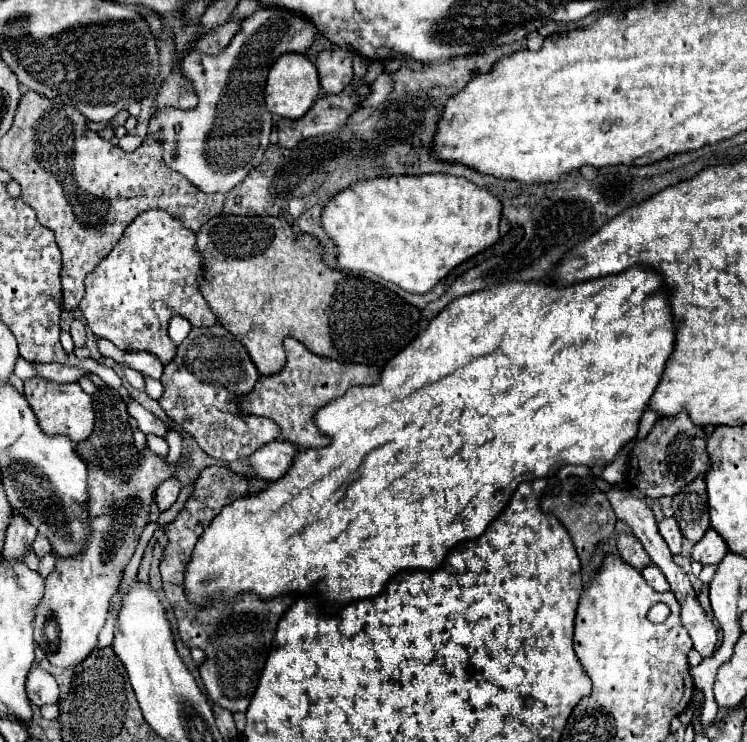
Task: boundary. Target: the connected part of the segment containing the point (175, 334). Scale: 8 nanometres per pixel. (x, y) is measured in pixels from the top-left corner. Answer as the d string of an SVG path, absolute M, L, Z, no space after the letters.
M173 318L171 320L171 328L169 328L169 336L175 344L181 344L185 340L185 336L191 332L191 324L187 324L181 318Z

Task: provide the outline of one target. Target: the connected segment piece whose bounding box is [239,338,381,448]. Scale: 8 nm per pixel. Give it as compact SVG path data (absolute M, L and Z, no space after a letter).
M285 338L285 350L287 350L287 366L283 368L283 372L259 380L259 386L255 386L249 398L241 400L239 408L245 414L255 414L275 420L281 428L283 438L287 442L297 444L299 448L323 448L329 444L329 436L321 434L315 428L313 422L315 412L327 406L331 400L343 396L351 386L379 382L381 370L369 364L337 362L331 358L317 356L295 338Z

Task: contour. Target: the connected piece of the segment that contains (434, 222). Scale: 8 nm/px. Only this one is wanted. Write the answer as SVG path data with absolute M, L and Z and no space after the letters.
M449 174L393 176L361 180L359 184L337 192L323 208L321 224L339 246L341 270L371 272L397 284L407 292L425 294L455 266L493 246L499 240L501 210L501 202L491 192L471 184L465 178Z

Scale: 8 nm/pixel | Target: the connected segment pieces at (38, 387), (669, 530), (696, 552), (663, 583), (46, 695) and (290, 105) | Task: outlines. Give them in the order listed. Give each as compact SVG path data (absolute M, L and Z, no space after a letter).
M37 378L25 384L25 398L39 422L39 428L49 436L67 436L73 442L87 440L95 428L95 406L93 396L83 392L83 388L73 384L59 384L45 378Z
M665 518L665 520L659 522L659 532L663 534L669 550L673 554L681 554L681 540L683 540L683 536L681 536L679 524L673 518Z
M709 528L705 536L693 546L691 558L705 566L705 564L719 564L725 554L727 554L727 544L723 544L723 538L713 528Z
M655 564L643 568L641 574L643 574L643 578L647 580L647 584L653 586L655 590L659 590L659 592L669 592L669 590L671 590L671 588L669 588L669 582L667 582L665 576L663 576L663 572L661 572L659 568L655 568Z
M33 666L27 678L27 696L35 706L45 704L57 704L59 702L59 686L55 678L41 670L39 666Z
M283 54L275 60L269 70L265 86L265 104L267 110L279 118L299 118L303 116L319 94L319 76L315 64L305 54Z

